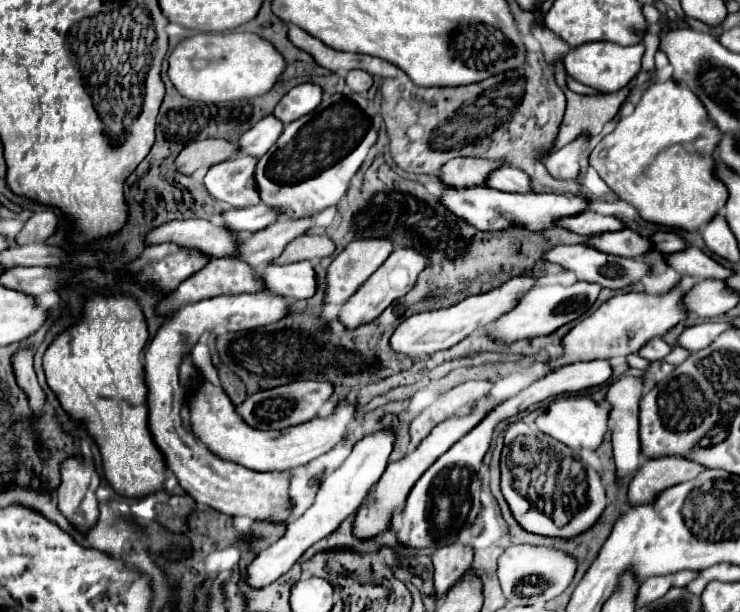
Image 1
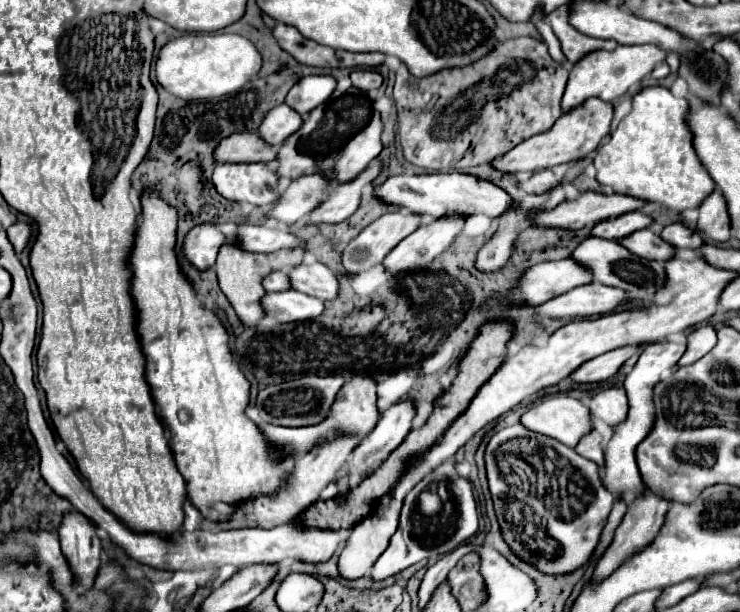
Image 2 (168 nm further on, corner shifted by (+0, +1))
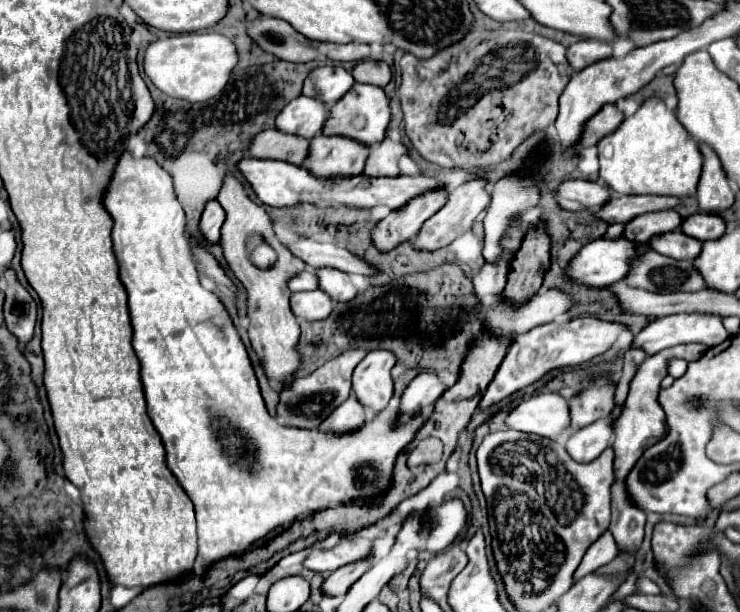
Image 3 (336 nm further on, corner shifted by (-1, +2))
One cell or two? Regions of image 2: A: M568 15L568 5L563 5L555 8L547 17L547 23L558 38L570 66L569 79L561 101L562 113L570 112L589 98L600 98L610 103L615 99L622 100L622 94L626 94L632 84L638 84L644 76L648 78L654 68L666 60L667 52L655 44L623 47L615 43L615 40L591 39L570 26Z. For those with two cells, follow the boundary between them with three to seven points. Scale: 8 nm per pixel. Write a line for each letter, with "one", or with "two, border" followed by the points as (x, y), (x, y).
A: two, border (618, 45), (612, 50), (591, 51), (570, 66)

